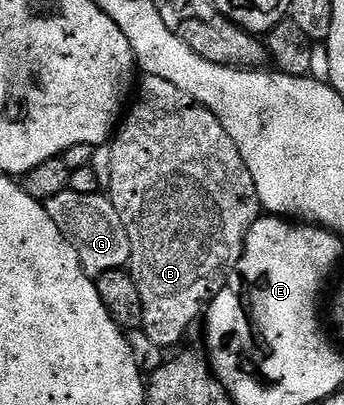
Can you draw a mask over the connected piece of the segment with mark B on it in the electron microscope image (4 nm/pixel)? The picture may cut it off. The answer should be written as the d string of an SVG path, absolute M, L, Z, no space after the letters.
M156 76L142 77L134 100L109 144L109 199L117 214L121 214L121 222L129 234L129 271L137 282L143 307L141 331L158 348L170 350L174 344L182 342L191 323L204 315L205 309L225 286L228 274L235 269L235 263L245 250L253 222L259 220L261 205L257 186L233 138L225 134L212 112L195 103L192 96L177 90L173 82Z

